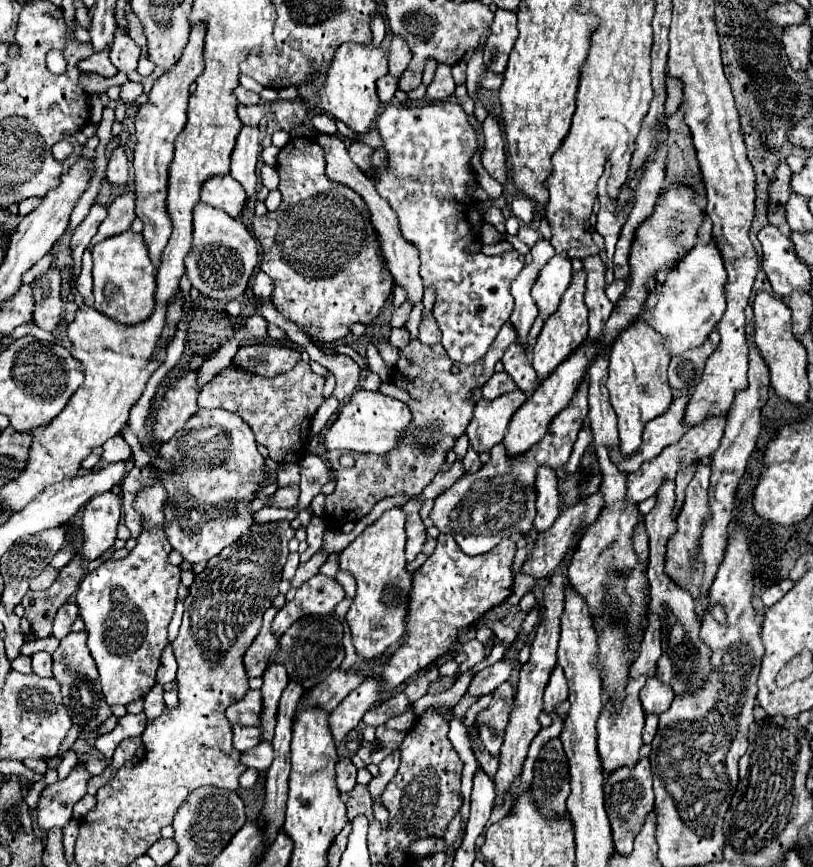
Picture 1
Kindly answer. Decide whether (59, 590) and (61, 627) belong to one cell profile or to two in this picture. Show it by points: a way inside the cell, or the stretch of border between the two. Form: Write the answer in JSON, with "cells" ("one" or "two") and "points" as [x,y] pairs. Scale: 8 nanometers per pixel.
{"cells":"two","points":[[52,635],[53,622],[59,608],[68,601],[73,600]]}

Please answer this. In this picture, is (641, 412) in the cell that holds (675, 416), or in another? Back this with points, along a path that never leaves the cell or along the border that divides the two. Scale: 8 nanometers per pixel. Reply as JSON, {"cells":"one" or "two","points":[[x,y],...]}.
{"cells":"two","points":[[617,450],[621,451],[625,458],[629,458],[630,455],[638,452],[646,425],[651,420],[665,414],[671,407],[674,398]]}

